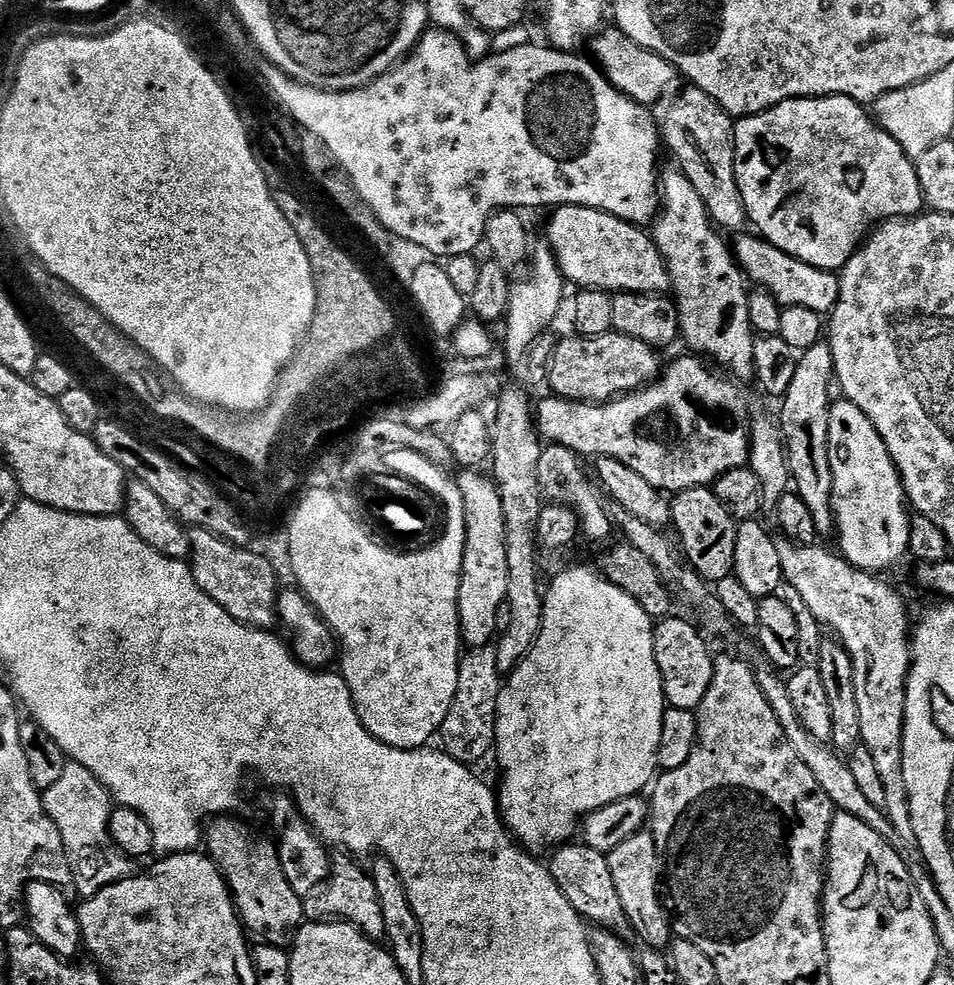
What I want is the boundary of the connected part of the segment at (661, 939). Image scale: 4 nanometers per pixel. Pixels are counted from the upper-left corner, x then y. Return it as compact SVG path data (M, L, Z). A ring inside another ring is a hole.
M645 830L634 834L634 838L626 838L626 842L622 842L618 850L607 853L607 857L610 872L614 874L614 886L618 889L618 896L622 898L635 935L640 935L648 943L646 945L649 949L664 950L671 945L674 933L670 912L662 895L662 848L659 843L656 845L650 832Z

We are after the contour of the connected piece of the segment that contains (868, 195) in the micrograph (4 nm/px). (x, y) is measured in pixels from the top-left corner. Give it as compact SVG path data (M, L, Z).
M817 96L815 98L801 98L787 100L770 110L758 113L757 116L746 116L735 121L736 125L736 177L738 190L742 194L744 208L748 211L751 227L765 240L770 241L778 250L806 262L810 266L824 268L828 272L843 269L850 262L850 258L862 247L866 237L886 220L899 220L909 216L918 216L925 211L924 191L916 173L913 157L907 156L890 136L880 129L879 124L871 115L864 113L863 103L851 100L848 96Z

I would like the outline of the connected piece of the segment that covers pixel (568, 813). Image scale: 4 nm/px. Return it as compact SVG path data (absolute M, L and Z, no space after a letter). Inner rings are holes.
M595 567L567 568L553 579L557 580L549 588L547 585L544 592L542 630L538 634L538 642L534 642L530 654L526 654L522 663L503 681L496 711L494 756L500 759L500 768L504 771L504 781L501 782L500 788L498 787L500 814L508 831L529 850L555 850L561 844L569 843L575 837L572 836L575 832L577 835L584 817L622 798L641 795L645 791L643 788L647 789L658 776L658 746L662 742L662 718L666 701L662 674L658 670L658 658L654 650L654 620L626 590L620 589Z

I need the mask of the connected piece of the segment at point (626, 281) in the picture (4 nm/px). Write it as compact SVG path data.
M561 204L548 220L547 247L556 255L565 281L577 289L596 288L599 292L669 291L668 267L656 241L643 227L626 222L609 212L586 206Z

